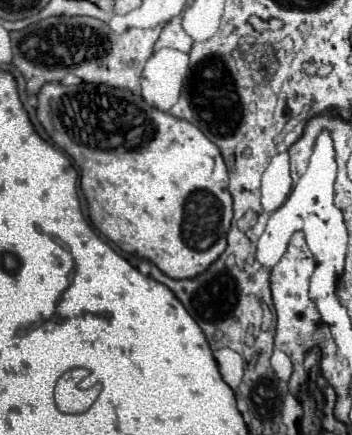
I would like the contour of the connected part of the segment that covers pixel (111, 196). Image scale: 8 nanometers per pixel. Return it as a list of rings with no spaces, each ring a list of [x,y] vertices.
[[[60,82],[44,84],[42,90],[38,92],[36,118],[44,126],[46,134],[50,136],[50,140],[60,150],[64,150],[78,164],[80,172],[84,174],[84,180],[80,180],[80,186],[84,186],[84,196],[88,200],[88,214],[90,214],[92,224],[106,238],[110,238],[114,244],[118,244],[124,252],[138,254],[142,258],[152,260],[170,278],[194,278],[196,274],[204,272],[224,252],[224,248],[226,248],[226,234],[228,234],[230,220],[232,220],[232,196],[228,192],[228,170],[226,170],[226,164],[224,164],[224,160],[220,156],[218,146],[214,142],[210,142],[192,122],[174,118],[170,114],[170,110],[168,112],[160,112],[154,106],[148,106],[140,98],[140,94],[136,94],[136,92],[122,90],[122,88],[112,88],[112,86],[104,86],[104,84],[90,84],[90,82],[82,82],[78,86],[64,86]]]

